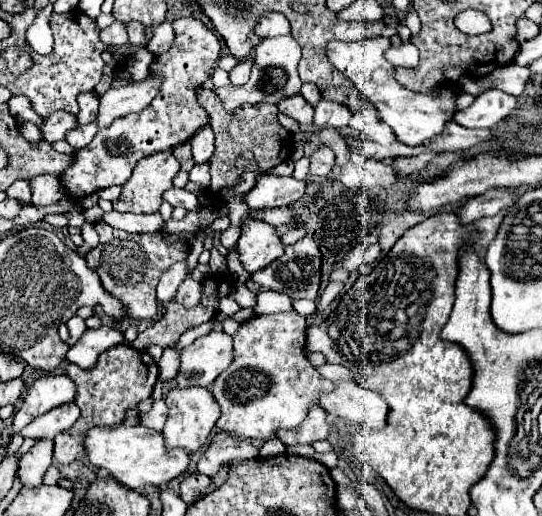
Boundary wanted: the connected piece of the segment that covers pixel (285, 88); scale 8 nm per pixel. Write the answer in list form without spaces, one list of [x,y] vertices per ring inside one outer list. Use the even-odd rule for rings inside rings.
[[[290,35],[262,39],[260,45],[256,45],[254,53],[256,55],[254,55],[254,65],[252,65],[252,75],[250,75],[246,85],[242,85],[242,87],[212,87],[212,91],[220,97],[220,101],[224,103],[224,109],[229,114],[232,114],[235,109],[238,109],[244,103],[266,101],[266,103],[274,105],[274,103],[278,103],[286,97],[300,93],[302,81],[300,81],[298,71],[296,71],[298,61],[300,61],[300,47]]]

